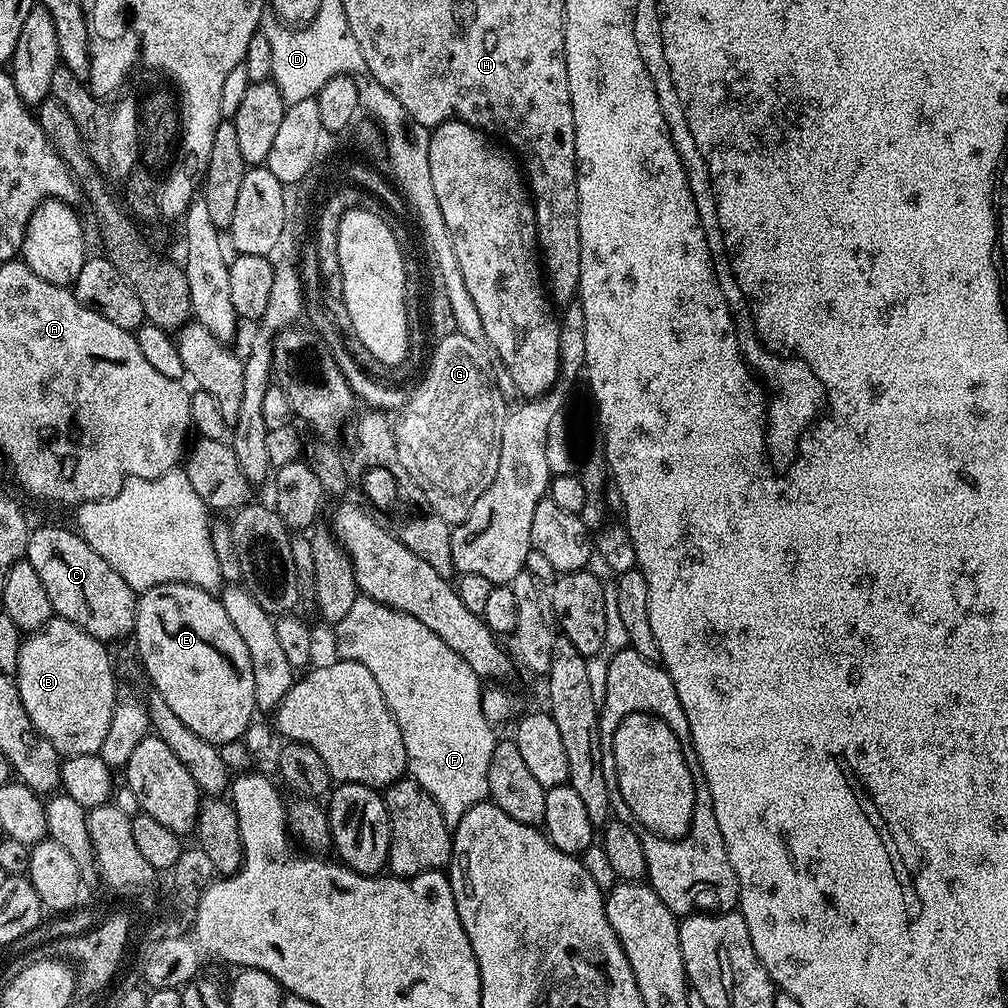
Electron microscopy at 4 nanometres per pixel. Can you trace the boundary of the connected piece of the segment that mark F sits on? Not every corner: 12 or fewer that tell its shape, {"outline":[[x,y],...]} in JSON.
{"outline":[[361,595],[334,625],[456,825],[489,799],[498,736],[430,626]]}

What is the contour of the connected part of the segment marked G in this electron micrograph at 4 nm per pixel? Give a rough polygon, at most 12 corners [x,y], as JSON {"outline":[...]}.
{"outline":[[439,337],[395,425],[455,526],[498,474],[510,404],[485,349]]}

